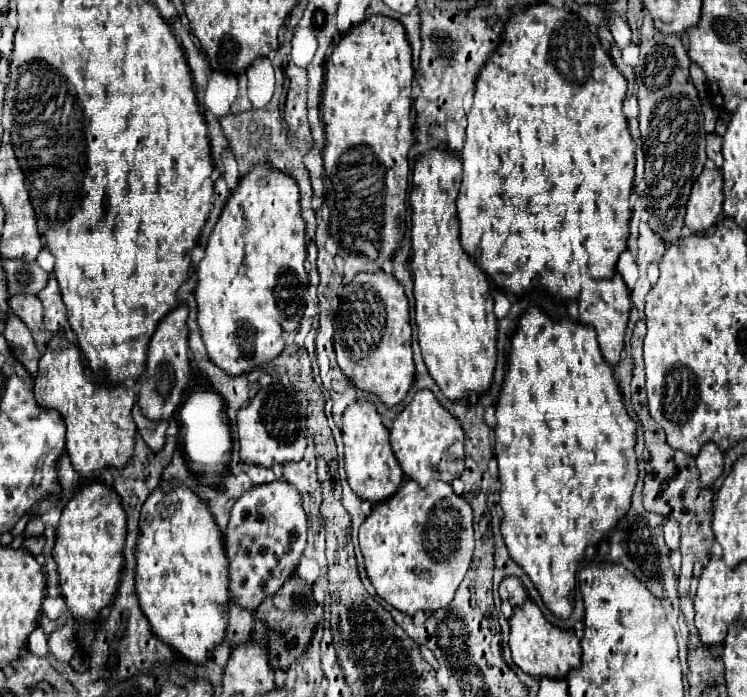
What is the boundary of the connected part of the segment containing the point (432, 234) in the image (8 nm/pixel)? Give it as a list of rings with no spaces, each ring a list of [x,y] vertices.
[[[426,153],[414,165],[410,191],[412,205],[412,259],[414,299],[418,341],[424,363],[450,401],[468,399],[472,393],[484,395],[492,387],[496,367],[494,293],[484,273],[474,261],[468,261],[460,245],[456,197],[462,183],[460,157],[444,153]]]

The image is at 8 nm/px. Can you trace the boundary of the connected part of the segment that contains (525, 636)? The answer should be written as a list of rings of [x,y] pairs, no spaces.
[[[526,601],[520,609],[514,609],[510,619],[510,649],[514,663],[532,677],[550,677],[550,679],[566,679],[572,669],[582,665],[582,649],[580,641],[572,631],[562,631],[546,621],[542,611],[534,601]]]

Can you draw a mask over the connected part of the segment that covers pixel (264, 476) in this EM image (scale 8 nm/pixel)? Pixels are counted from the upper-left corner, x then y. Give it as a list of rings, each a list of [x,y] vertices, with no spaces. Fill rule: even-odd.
[[[244,463],[244,471],[246,471],[246,475],[252,479],[254,485],[262,485],[262,483],[270,483],[270,481],[274,481],[274,473],[272,473],[270,469],[260,467],[260,465]]]

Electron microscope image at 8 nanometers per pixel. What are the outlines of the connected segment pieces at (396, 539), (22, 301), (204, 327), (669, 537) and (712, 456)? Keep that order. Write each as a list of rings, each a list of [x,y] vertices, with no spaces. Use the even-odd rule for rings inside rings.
[[[404,481],[396,495],[376,505],[372,515],[360,527],[360,549],[366,561],[368,577],[376,593],[392,607],[406,615],[416,611],[438,611],[452,603],[458,585],[462,583],[474,551],[474,529],[472,529],[472,507],[468,501],[452,491],[444,481],[432,481],[428,489],[420,489],[416,481]]]
[[[26,293],[12,295],[10,297],[10,309],[22,323],[26,323],[26,327],[30,331],[40,329],[42,317],[44,317],[44,307],[36,295],[26,295]]]
[[[256,165],[248,175],[244,175],[238,183],[238,189],[230,195],[210,239],[208,239],[208,245],[206,245],[206,255],[204,259],[198,263],[198,285],[196,285],[196,301],[198,301],[198,325],[200,325],[200,331],[202,331],[202,339],[204,339],[204,345],[206,345],[206,351],[208,351],[208,357],[228,375],[232,377],[238,377],[238,375],[246,375],[250,371],[256,371],[260,369],[260,365],[266,365],[270,361],[274,361],[286,347],[286,341],[288,341],[288,335],[294,333],[300,325],[300,319],[304,315],[304,291],[308,287],[308,275],[306,275],[306,269],[304,269],[304,261],[306,261],[306,243],[304,243],[304,219],[300,215],[300,205],[298,205],[298,185],[296,181],[292,181],[290,177],[284,177],[284,173],[276,173],[276,169],[268,169],[266,165]],[[260,179],[264,179],[266,183],[260,185]]]
[[[666,519],[664,521],[664,539],[668,541],[668,547],[672,551],[680,547],[680,527],[678,527],[678,521],[674,521],[674,519]]]
[[[706,443],[702,447],[700,455],[696,457],[696,463],[698,463],[698,471],[700,471],[700,483],[704,487],[712,487],[714,481],[724,471],[724,457],[714,443]]]

